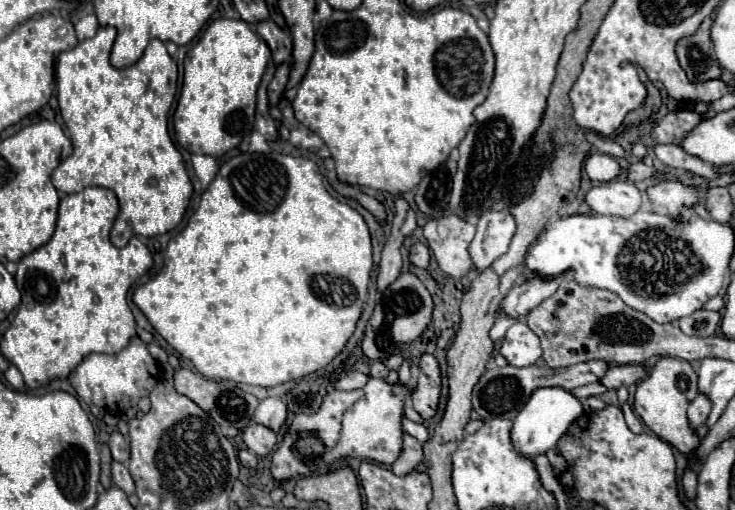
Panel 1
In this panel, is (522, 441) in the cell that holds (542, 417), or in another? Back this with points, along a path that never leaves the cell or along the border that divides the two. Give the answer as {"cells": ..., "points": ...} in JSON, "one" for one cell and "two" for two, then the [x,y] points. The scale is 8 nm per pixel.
{"cells":"one","points":[[523,436]]}

